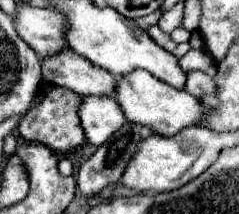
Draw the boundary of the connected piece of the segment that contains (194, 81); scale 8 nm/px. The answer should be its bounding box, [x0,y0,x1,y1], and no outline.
[186,71,214,97]

